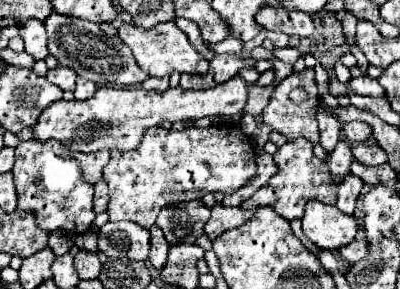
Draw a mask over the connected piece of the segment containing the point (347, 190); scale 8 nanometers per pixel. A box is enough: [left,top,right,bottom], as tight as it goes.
[337,174,363,214]

